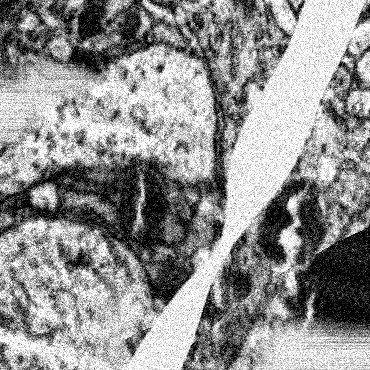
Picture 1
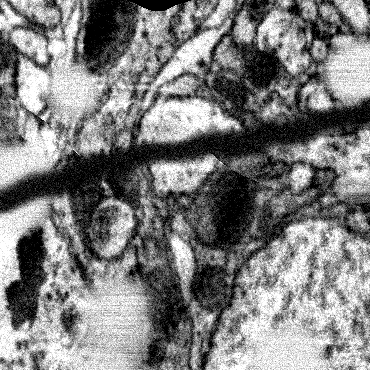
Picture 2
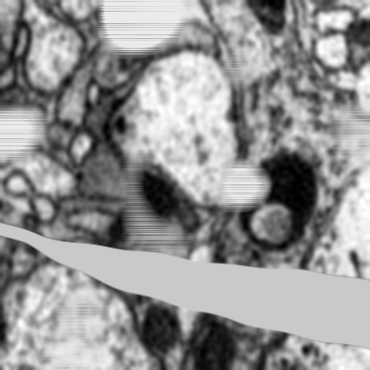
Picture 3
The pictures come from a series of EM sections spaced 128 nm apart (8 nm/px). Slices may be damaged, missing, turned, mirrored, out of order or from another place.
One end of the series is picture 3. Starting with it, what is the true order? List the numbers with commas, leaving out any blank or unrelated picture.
3, 2, 1

